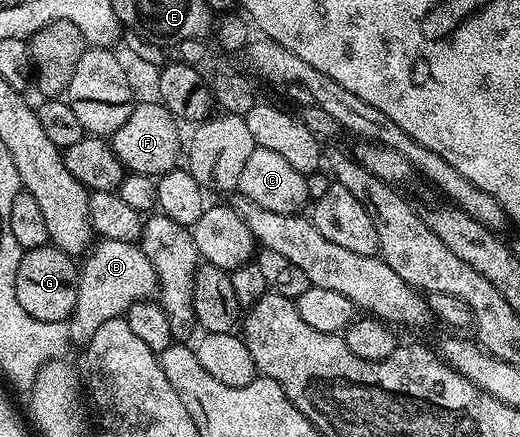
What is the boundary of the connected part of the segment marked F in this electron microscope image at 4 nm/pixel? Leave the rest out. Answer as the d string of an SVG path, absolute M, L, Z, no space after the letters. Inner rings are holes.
M159 100L153 102L137 101L133 105L126 124L110 136L110 145L118 160L129 174L150 174L159 176L177 169L182 158L182 138L180 142L181 123L164 107Z

